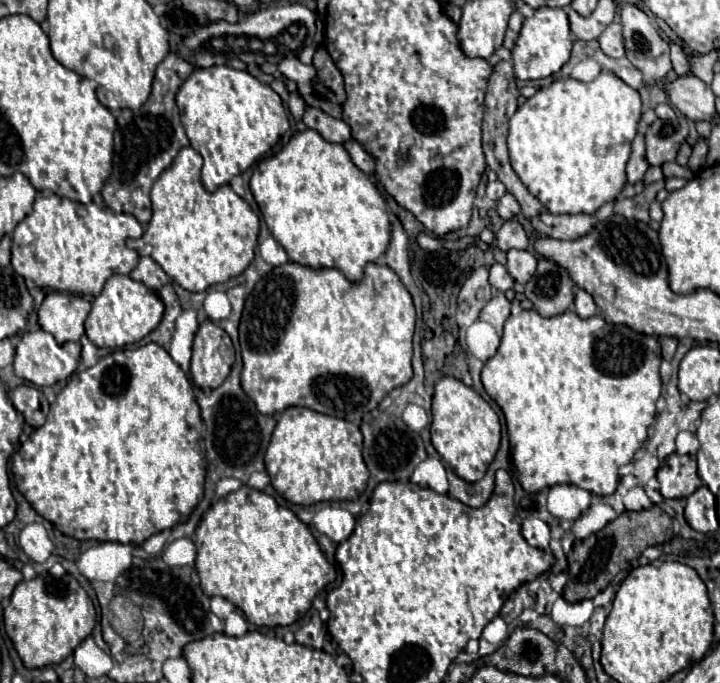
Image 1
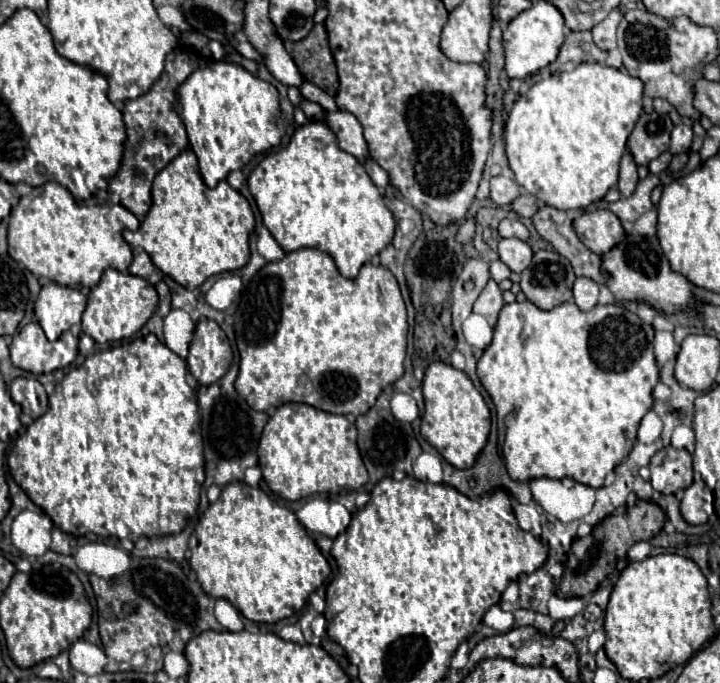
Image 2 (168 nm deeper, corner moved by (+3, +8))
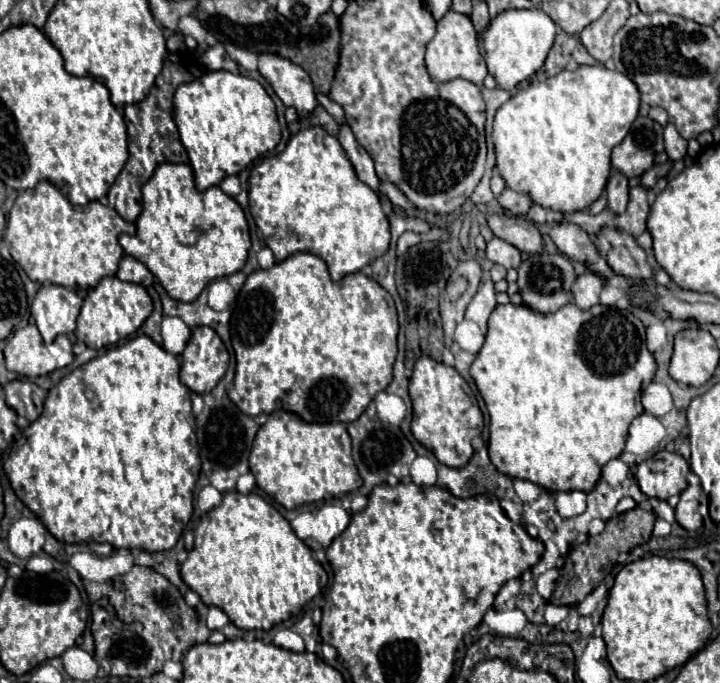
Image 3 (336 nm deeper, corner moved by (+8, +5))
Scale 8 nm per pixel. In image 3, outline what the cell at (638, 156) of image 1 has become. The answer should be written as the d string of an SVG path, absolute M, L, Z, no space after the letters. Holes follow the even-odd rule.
M612 171L608 185L606 185L606 199L608 199L608 209L616 215L626 211L628 203L628 179L620 175L618 171Z

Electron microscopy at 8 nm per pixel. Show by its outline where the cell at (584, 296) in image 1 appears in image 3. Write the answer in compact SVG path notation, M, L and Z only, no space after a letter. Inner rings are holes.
M586 271L584 275L580 275L576 279L576 287L572 287L572 295L574 295L574 303L580 307L580 309L590 309L592 305L598 303L598 297L600 297L600 291L602 291L604 283L598 275Z

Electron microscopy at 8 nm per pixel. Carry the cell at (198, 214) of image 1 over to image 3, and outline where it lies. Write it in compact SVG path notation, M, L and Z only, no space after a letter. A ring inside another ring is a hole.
M162 163L142 187L142 213L136 221L136 237L148 253L130 253L144 263L176 301L190 303L214 279L240 271L250 249L250 233L244 211L220 187L204 193L194 187L190 165Z

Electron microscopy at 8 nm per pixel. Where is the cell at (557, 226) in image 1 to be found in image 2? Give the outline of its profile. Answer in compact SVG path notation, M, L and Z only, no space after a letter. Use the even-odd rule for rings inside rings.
M597 208L593 212L581 212L573 220L573 228L579 236L579 240L595 254L605 254L621 236L625 236L625 230L613 212Z

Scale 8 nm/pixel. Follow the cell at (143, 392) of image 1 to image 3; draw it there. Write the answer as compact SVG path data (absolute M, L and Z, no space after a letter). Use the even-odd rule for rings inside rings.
M138 335L122 345L111 346L104 355L74 369L48 393L48 397L44 401L42 415L24 429L22 439L16 441L14 447L10 449L10 455L4 461L3 469L12 483L16 497L32 513L36 513L36 517L42 519L46 529L58 541L64 541L64 543L92 543L92 541L96 541L96 543L110 543L114 549L142 549L148 553L168 551L176 545L178 537L182 535L182 529L188 525L188 521L192 517L192 493L194 493L194 485L196 485L200 475L196 423L195 417L192 415L190 391L188 391L188 387L184 387L180 383L178 371L180 371L180 363L172 353L164 351L148 335Z

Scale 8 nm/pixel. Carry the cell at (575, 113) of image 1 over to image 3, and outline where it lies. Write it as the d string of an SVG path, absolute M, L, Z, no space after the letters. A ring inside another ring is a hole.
M580 65L578 69L574 71L562 71L554 77L548 77L544 83L536 83L536 85L530 85L522 91L518 91L516 97L510 97L498 111L496 111L496 119L493 123L492 139L494 141L494 147L496 147L496 167L500 171L500 175L504 177L506 185L512 189L512 191L518 191L518 193L524 193L524 195L530 195L530 199L542 207L548 207L552 211L562 211L562 213L574 213L574 211L584 211L586 207L590 207L604 191L606 187L606 181L608 181L608 175L610 175L610 153L612 149L628 135L634 119L638 117L638 107L640 107L640 91L638 87L626 77L622 75L620 71L610 71L606 69L604 65Z

